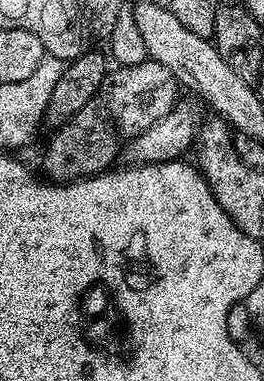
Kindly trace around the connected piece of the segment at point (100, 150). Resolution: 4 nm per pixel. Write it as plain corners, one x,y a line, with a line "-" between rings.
87,106
77,112
58,129
48,143
41,159
42,173
53,183
82,180
106,172
116,161
117,139
114,128
94,110

